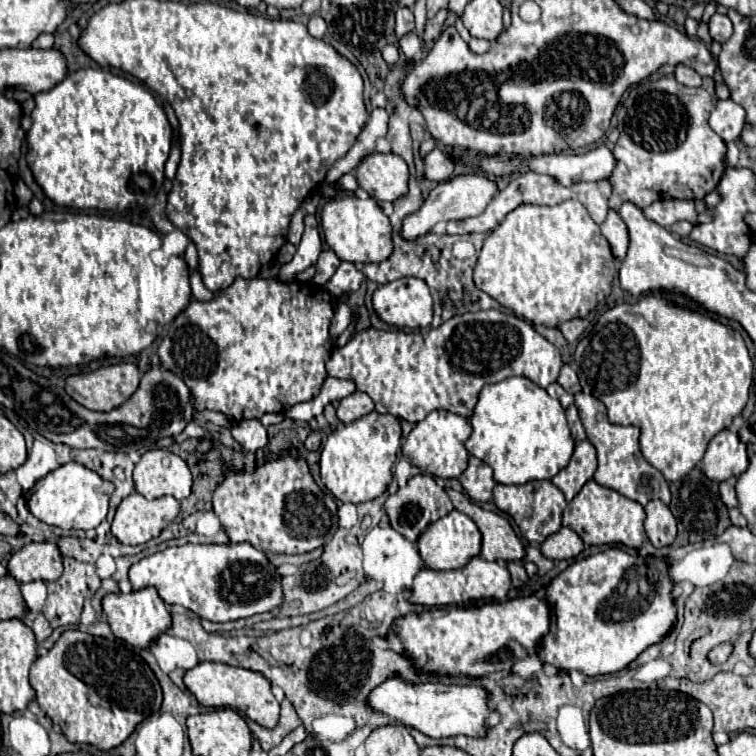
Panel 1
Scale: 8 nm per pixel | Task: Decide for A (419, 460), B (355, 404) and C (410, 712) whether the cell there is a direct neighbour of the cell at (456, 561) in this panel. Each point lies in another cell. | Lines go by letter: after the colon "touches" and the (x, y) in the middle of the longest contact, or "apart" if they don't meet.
A: apart
B: apart
C: apart

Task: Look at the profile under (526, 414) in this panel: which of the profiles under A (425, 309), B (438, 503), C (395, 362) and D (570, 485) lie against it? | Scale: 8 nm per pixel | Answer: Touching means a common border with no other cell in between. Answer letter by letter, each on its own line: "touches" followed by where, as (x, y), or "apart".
A: apart
B: apart
C: touches (502, 380)
D: touches (567, 464)

